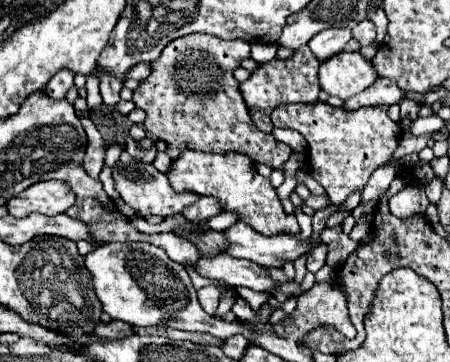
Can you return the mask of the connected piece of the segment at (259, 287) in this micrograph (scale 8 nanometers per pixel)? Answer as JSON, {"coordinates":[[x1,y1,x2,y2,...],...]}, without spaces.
{"coordinates":[[218,254,214,258,200,258,196,262,196,272,204,278,222,280,228,286,246,286,254,292,264,292,272,296,274,288,278,286,276,280,272,280,266,272,266,268,256,266,248,260,236,260,228,254]]}

